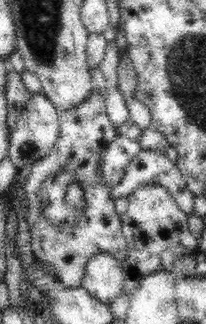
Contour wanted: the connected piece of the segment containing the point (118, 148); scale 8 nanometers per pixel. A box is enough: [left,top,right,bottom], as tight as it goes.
[100,135,141,188]

